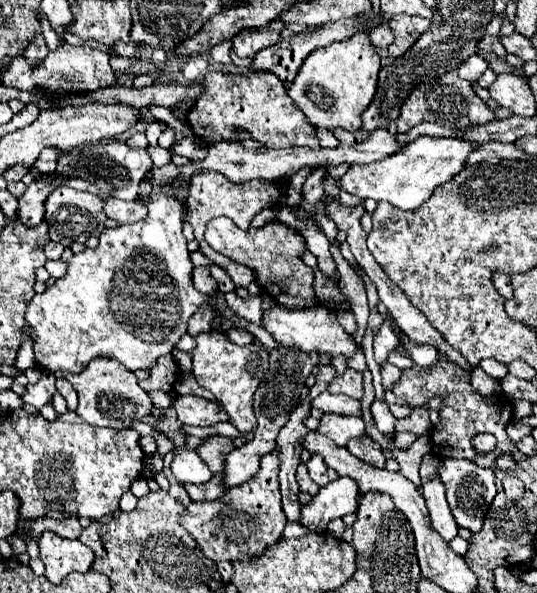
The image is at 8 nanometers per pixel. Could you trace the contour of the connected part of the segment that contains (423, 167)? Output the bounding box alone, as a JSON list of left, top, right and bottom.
[341,135,477,209]

